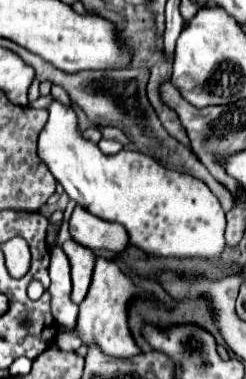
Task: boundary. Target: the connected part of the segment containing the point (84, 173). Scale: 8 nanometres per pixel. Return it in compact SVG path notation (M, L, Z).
M54 100L48 106L48 112L50 112L50 118L38 138L38 154L46 162L46 166L52 170L54 178L64 186L70 200L74 200L84 210L90 210L90 214L102 220L122 224L128 232L130 246L138 246L150 256L182 256L182 258L204 258L204 260L220 258L220 254L226 248L226 240L224 240L226 216L218 198L210 192L210 188L202 180L190 174L162 168L158 162L148 158L146 154L140 154L134 150L104 154L100 152L96 144L84 140L82 134L76 132L78 128L76 114L72 108L66 108L58 100Z

